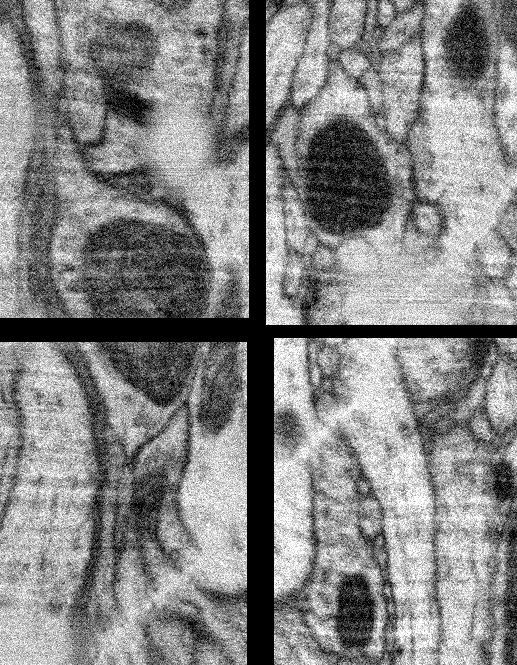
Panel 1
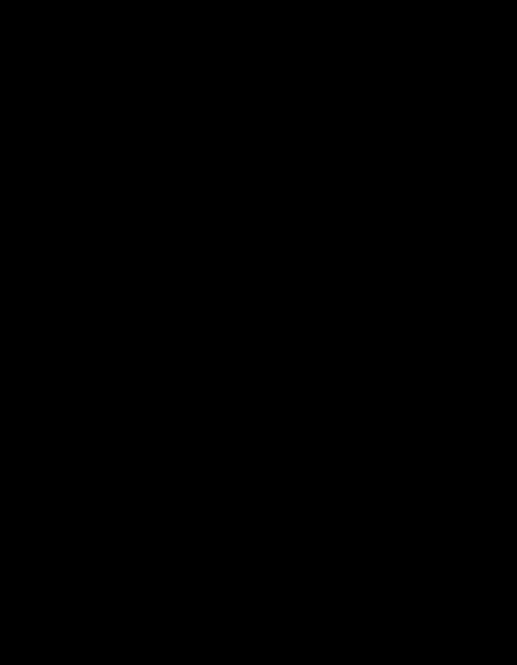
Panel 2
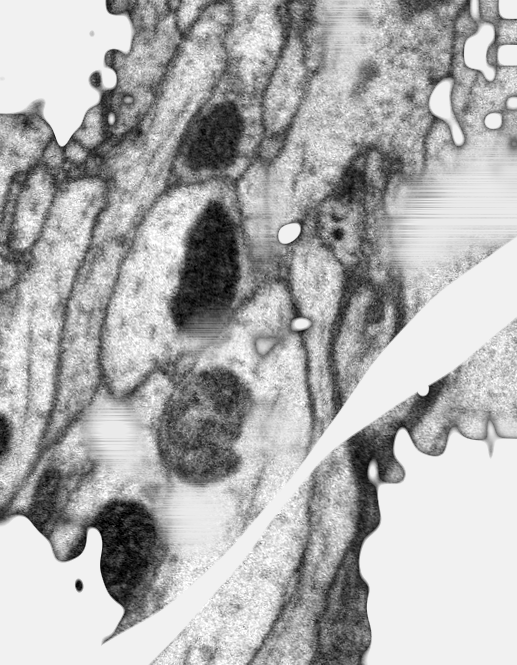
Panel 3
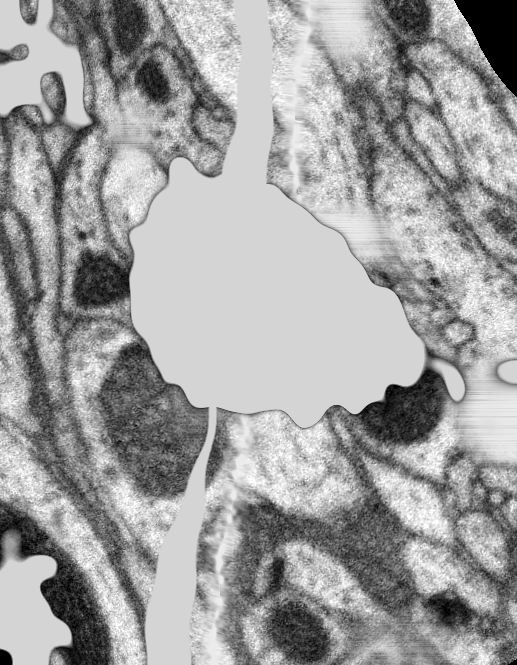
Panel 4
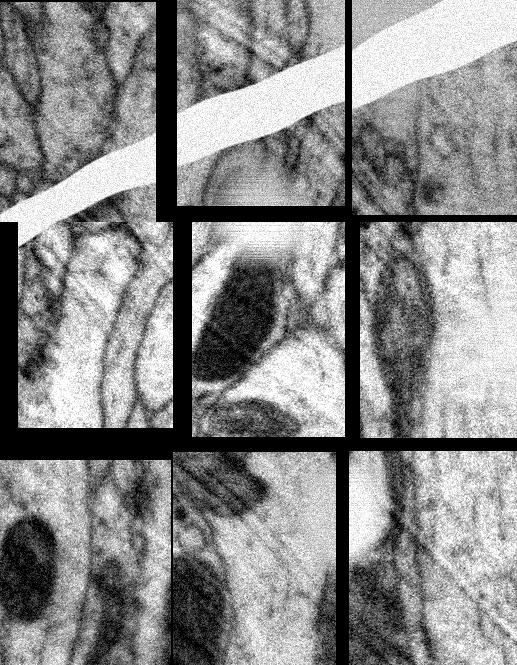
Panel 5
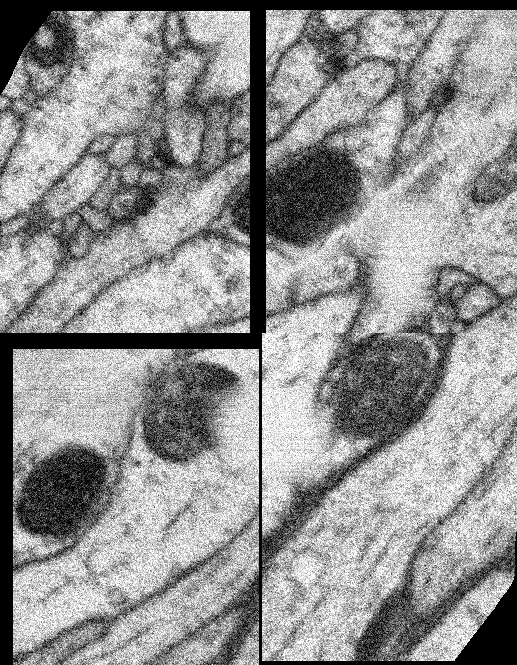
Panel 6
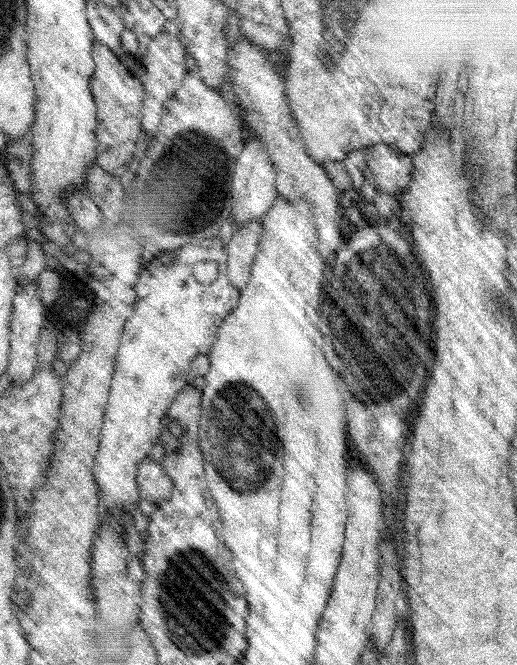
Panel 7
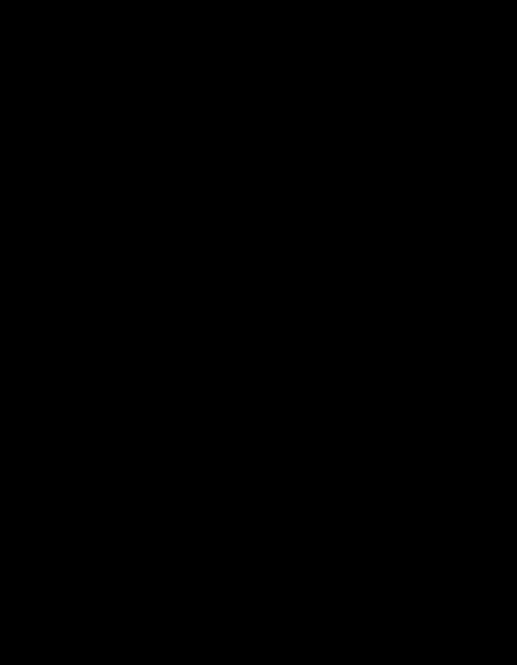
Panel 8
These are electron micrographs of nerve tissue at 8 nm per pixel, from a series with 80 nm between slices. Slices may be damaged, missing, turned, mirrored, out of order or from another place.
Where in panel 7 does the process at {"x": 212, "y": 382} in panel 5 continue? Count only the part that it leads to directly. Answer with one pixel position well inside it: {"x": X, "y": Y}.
{"x": 177, "y": 315}

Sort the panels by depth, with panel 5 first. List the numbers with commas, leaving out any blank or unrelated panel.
5, 3, 6, 7, 1, 4

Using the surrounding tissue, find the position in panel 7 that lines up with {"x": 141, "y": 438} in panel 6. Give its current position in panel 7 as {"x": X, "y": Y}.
{"x": 222, "y": 495}

